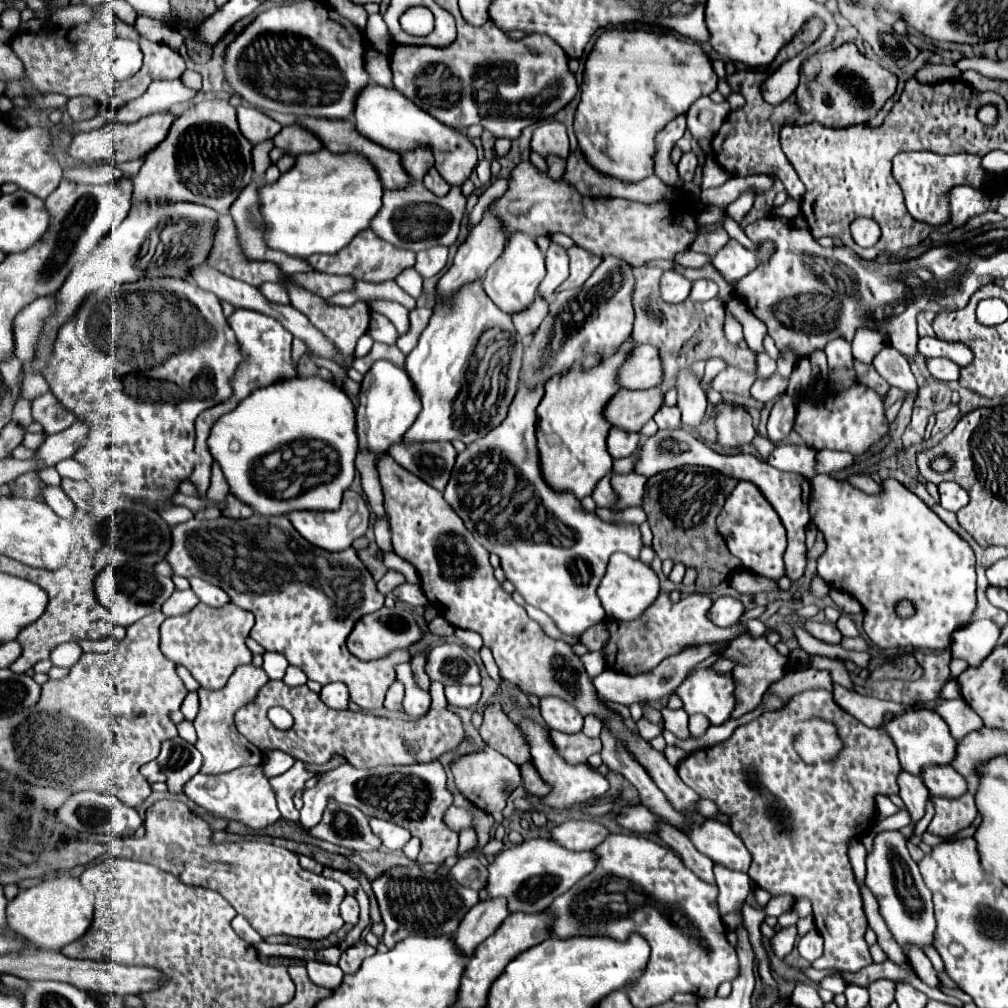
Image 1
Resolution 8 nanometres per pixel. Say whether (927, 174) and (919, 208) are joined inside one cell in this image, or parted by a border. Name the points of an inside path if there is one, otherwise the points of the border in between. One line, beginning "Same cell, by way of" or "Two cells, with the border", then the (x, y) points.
Same cell, by way of (924, 192)

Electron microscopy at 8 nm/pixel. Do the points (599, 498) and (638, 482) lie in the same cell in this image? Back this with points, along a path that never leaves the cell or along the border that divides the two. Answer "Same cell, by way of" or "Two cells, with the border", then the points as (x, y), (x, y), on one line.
Two cells, with the border (610, 509), (613, 505), (615, 505), (615, 494), (614, 490), (612, 490), (612, 485), (610, 484), (611, 475)

